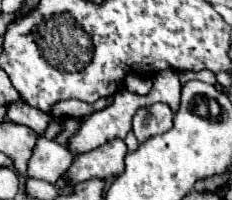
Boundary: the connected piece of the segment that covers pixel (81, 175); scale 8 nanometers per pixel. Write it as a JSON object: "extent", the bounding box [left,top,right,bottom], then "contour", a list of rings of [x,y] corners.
{"extent":[64,138,128,184],"contour":[[[114,138],[86,154],[76,156],[64,176],[68,176],[74,184],[90,180],[90,178],[118,176],[124,170],[126,154],[128,154],[128,148],[126,148],[124,140]]]}

